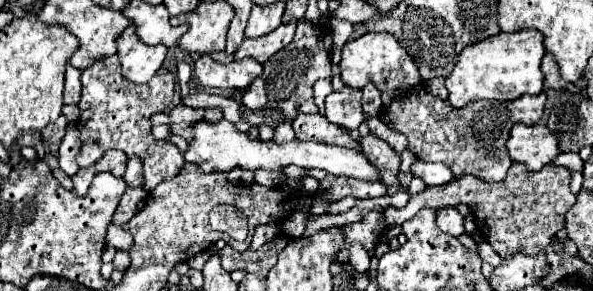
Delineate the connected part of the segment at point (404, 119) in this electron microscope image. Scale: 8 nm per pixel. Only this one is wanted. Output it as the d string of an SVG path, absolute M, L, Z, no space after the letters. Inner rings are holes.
M418 93L418 97L406 97L406 101L394 101L386 115L380 119L394 131L408 137L408 149L422 161L440 161L448 165L454 177L474 175L484 181L502 181L512 161L506 157L506 137L514 123L534 125L544 111L546 93L522 95L514 101L474 101L460 109L448 101L430 93Z

